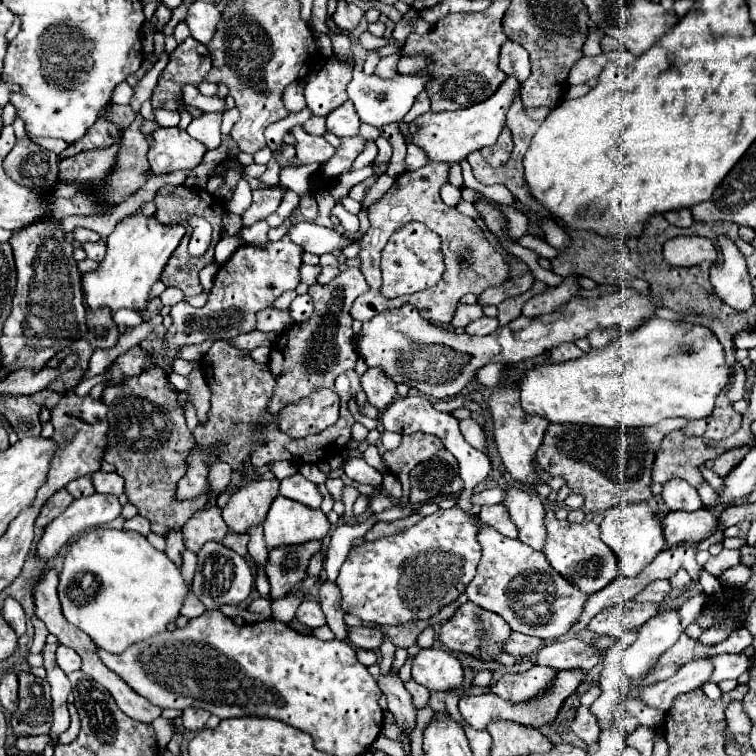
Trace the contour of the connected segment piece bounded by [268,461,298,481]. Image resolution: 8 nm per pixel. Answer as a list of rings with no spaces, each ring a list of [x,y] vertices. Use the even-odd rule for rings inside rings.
[[[282,461],[282,463],[268,463],[268,465],[270,465],[270,471],[274,473],[274,477],[276,477],[278,481],[298,471],[298,467],[294,467],[292,463],[286,463],[286,461]]]

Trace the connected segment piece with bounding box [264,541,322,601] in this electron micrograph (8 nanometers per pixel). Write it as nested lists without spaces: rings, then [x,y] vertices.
[[[308,541],[300,545],[282,545],[268,553],[264,567],[270,581],[270,599],[282,599],[306,577],[310,557],[322,547],[322,541]]]

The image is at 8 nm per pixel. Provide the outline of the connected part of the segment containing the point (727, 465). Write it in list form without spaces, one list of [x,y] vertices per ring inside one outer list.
[[[740,447],[740,449],[730,449],[728,453],[722,453],[720,457],[716,457],[716,459],[712,459],[712,461],[708,461],[708,469],[712,469],[712,471],[716,471],[720,477],[724,477],[724,475],[728,475],[742,459],[744,459],[744,455],[748,453],[748,447]]]

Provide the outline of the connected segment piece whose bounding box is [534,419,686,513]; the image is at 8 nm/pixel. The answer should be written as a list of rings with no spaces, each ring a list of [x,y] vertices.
[[[664,419],[658,425],[642,427],[642,429],[628,429],[628,427],[604,429],[604,427],[592,427],[592,425],[548,425],[544,441],[540,449],[536,451],[534,463],[538,463],[552,477],[562,477],[566,481],[566,487],[572,489],[572,493],[582,495],[586,513],[600,513],[624,501],[630,501],[630,503],[648,501],[652,497],[650,481],[652,481],[652,465],[654,465],[656,449],[660,447],[660,441],[670,431],[680,429],[682,425],[686,425],[684,419]]]

